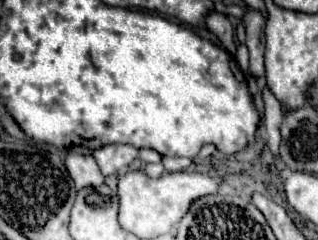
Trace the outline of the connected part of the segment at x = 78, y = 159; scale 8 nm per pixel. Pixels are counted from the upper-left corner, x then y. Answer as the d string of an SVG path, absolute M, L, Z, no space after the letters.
M68 153L68 157L66 157L66 169L68 169L68 173L74 179L74 183L76 183L78 189L104 185L102 171L98 169L98 163L94 161L92 155Z

